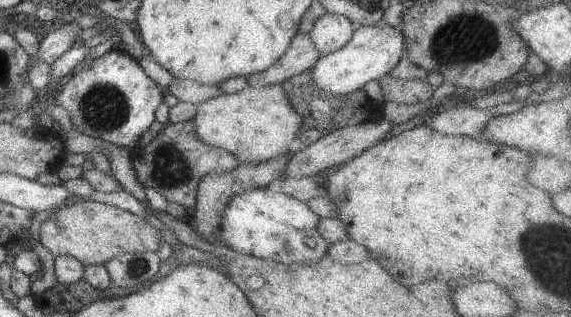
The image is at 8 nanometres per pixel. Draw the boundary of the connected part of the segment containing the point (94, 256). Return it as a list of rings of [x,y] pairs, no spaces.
[[[85,198],[67,207],[62,207],[50,215],[50,219],[38,226],[39,242],[46,247],[52,256],[67,255],[75,257],[84,266],[103,266],[114,256],[130,252],[154,252],[160,247],[159,231],[144,220],[143,217],[136,216],[127,210],[99,204]]]

